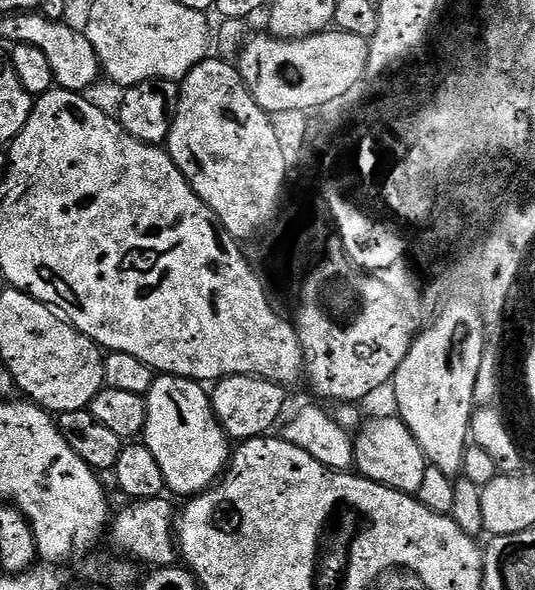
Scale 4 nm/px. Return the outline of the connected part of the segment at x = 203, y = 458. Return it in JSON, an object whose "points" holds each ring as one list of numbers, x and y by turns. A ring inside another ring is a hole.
{"points":[[161,374,154,379,145,402,147,422,143,442,149,447,151,454,155,454,155,462,159,462,159,470,163,470,165,487,170,493,174,492,174,497,192,498,201,492,210,491,222,479,231,459,231,440,213,412,210,393,201,388,204,387,198,381]]}

